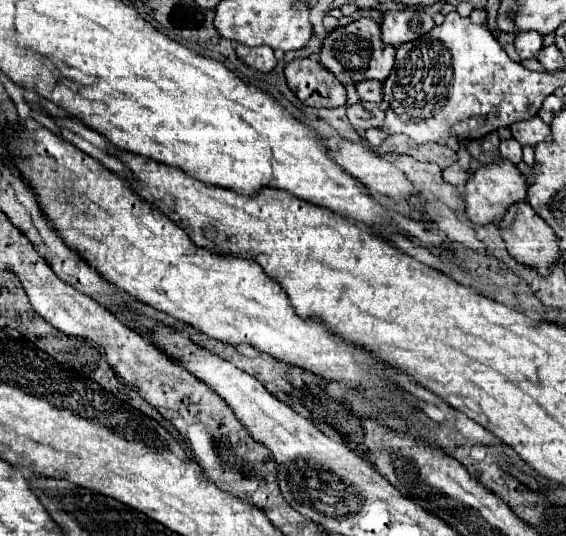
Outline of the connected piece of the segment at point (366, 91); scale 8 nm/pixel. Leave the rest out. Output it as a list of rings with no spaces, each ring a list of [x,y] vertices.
[[[365,81],[357,85],[357,93],[363,101],[371,101],[371,103],[379,103],[383,93],[381,93],[381,83],[373,83],[373,81]]]

